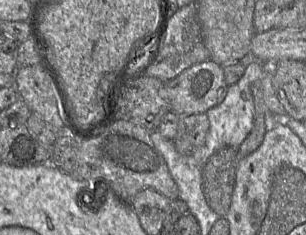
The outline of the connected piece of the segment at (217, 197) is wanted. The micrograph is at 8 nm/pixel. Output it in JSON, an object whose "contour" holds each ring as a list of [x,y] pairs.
{"contour":[[[226,146],[216,151],[202,170],[202,190],[209,207],[225,218],[231,205],[236,171],[238,148]]]}

